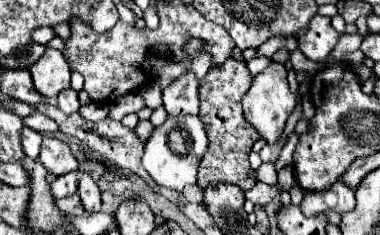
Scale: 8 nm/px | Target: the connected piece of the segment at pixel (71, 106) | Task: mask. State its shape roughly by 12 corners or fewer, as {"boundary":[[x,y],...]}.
{"boundary":[[72,88],[58,94],[58,108],[74,114],[80,108],[78,92]]}

